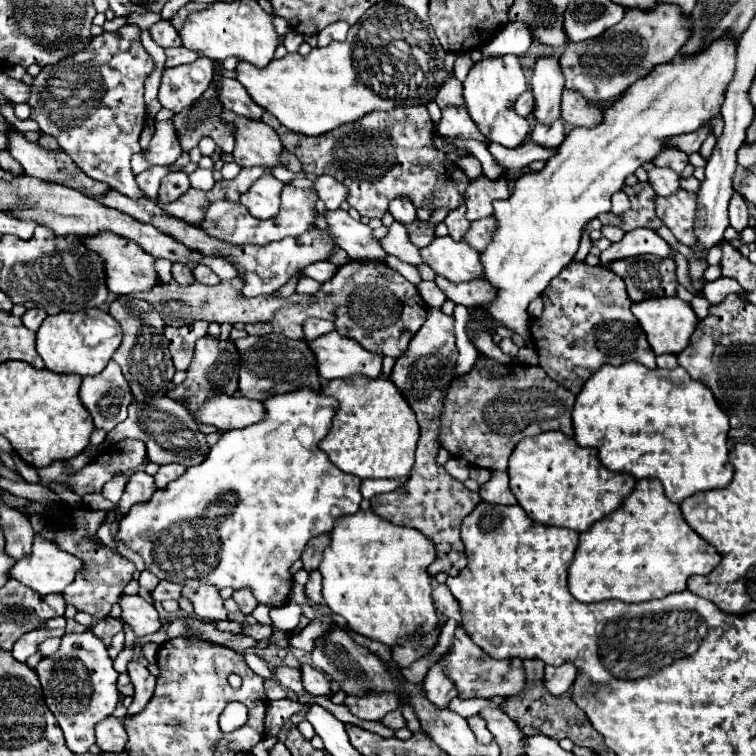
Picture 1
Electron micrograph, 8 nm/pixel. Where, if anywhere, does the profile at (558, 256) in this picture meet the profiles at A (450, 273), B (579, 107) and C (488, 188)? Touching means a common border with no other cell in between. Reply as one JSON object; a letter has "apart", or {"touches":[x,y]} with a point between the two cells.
{"A":{"touches":[481,264]},"B":{"touches":[597,125]},"C":{"touches":[500,199]}}

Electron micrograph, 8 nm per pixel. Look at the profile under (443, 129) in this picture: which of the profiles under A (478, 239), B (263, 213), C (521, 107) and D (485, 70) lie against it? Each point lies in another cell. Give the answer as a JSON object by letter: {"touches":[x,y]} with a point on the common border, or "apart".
{"A":"apart","B":"apart","C":"apart","D":{"touches":[475,123]}}

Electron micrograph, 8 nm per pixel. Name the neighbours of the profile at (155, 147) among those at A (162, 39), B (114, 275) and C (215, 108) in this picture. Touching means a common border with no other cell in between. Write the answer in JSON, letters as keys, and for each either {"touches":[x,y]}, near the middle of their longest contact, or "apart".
{"A":"apart","B":"apart","C":{"touches":[177,135]}}

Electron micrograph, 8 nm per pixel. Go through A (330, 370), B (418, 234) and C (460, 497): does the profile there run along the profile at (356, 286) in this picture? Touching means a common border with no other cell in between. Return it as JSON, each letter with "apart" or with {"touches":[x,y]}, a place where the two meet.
{"A":{"touches":[359,343]},"B":"apart","C":{"touches":[414,334]}}

